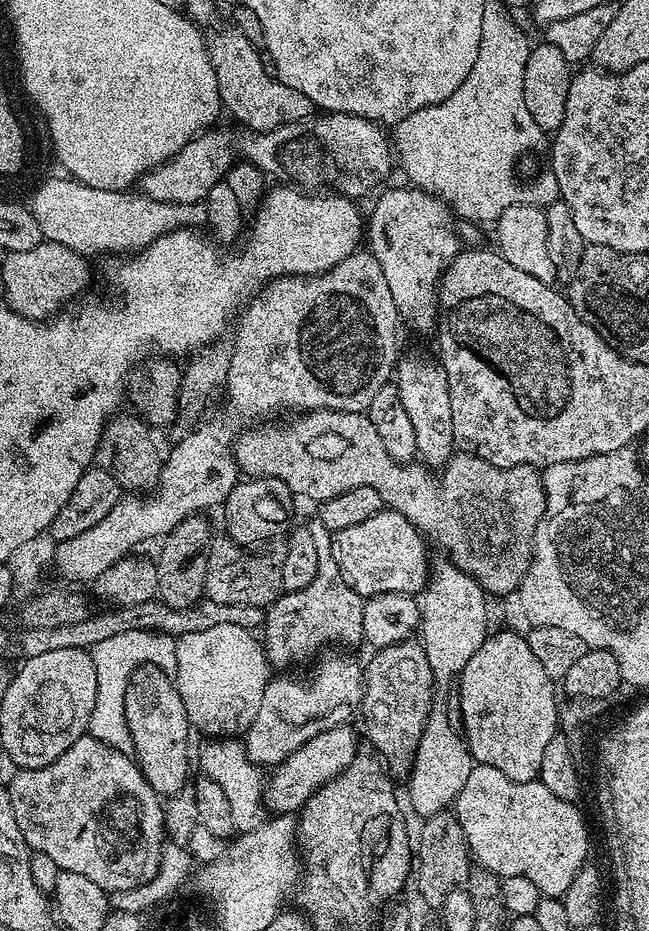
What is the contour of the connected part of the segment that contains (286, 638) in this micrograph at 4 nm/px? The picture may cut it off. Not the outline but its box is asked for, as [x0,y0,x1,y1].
[262,518,365,670]

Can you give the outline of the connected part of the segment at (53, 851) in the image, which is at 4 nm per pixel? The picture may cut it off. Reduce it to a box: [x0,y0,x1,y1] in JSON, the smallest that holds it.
[6,734,166,894]

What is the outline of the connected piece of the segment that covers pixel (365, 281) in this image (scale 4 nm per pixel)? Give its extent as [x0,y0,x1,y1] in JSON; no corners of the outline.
[226,251,398,422]

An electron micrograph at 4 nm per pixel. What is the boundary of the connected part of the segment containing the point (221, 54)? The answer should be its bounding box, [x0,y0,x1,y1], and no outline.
[207,27,314,134]

